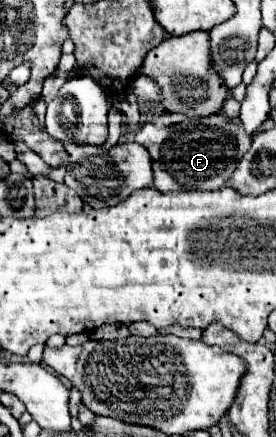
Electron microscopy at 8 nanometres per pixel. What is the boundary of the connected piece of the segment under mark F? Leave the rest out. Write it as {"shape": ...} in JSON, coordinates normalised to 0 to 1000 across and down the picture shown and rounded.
{"shape":[[[772,263],[757,272],[736,272],[721,281],[699,281],[699,295],[656,295],[649,286],[612,286],[583,291],[562,281],[525,281],[496,304],[489,304],[489,327],[518,332],[554,373],[554,428],[583,442],[612,437],[699,437],[699,432],[736,432],[736,437],[779,437],[801,432],[837,396],[859,382],[859,368],[909,341],[917,314],[880,295],[866,272],[830,272],[822,263]]]}

